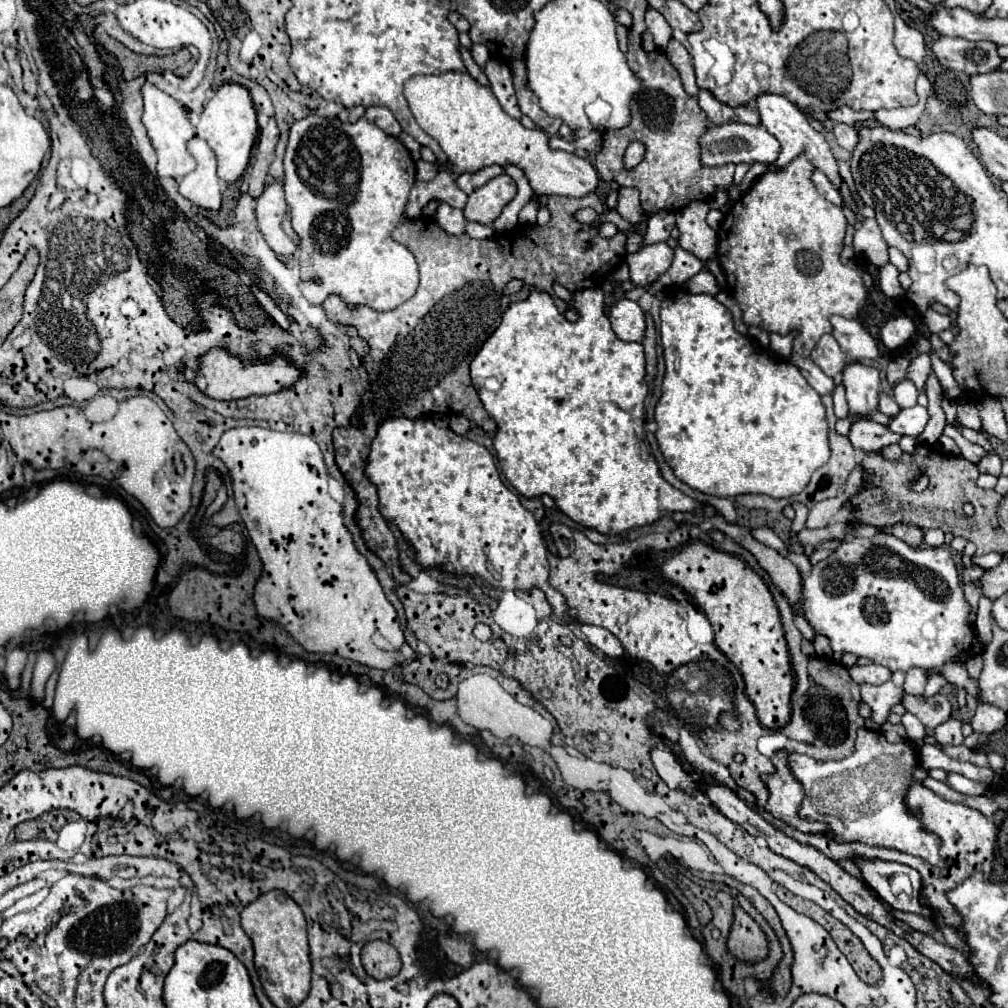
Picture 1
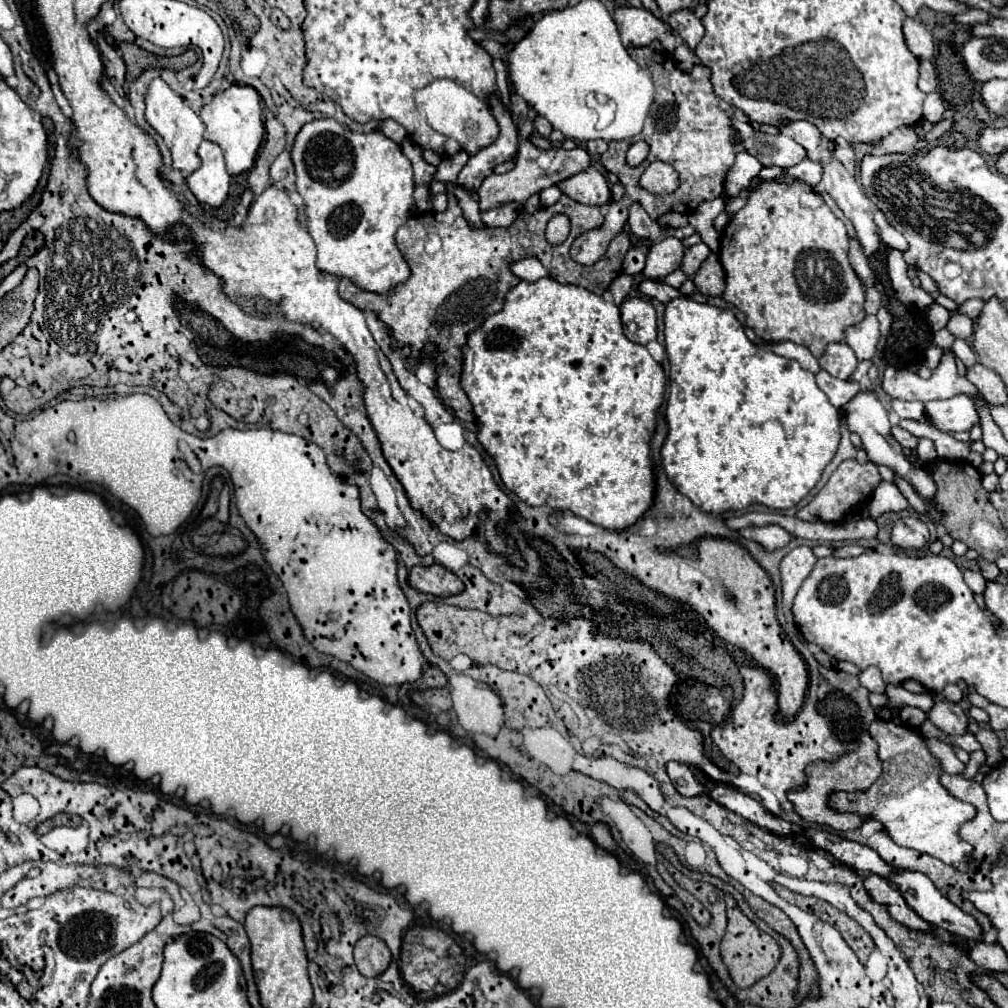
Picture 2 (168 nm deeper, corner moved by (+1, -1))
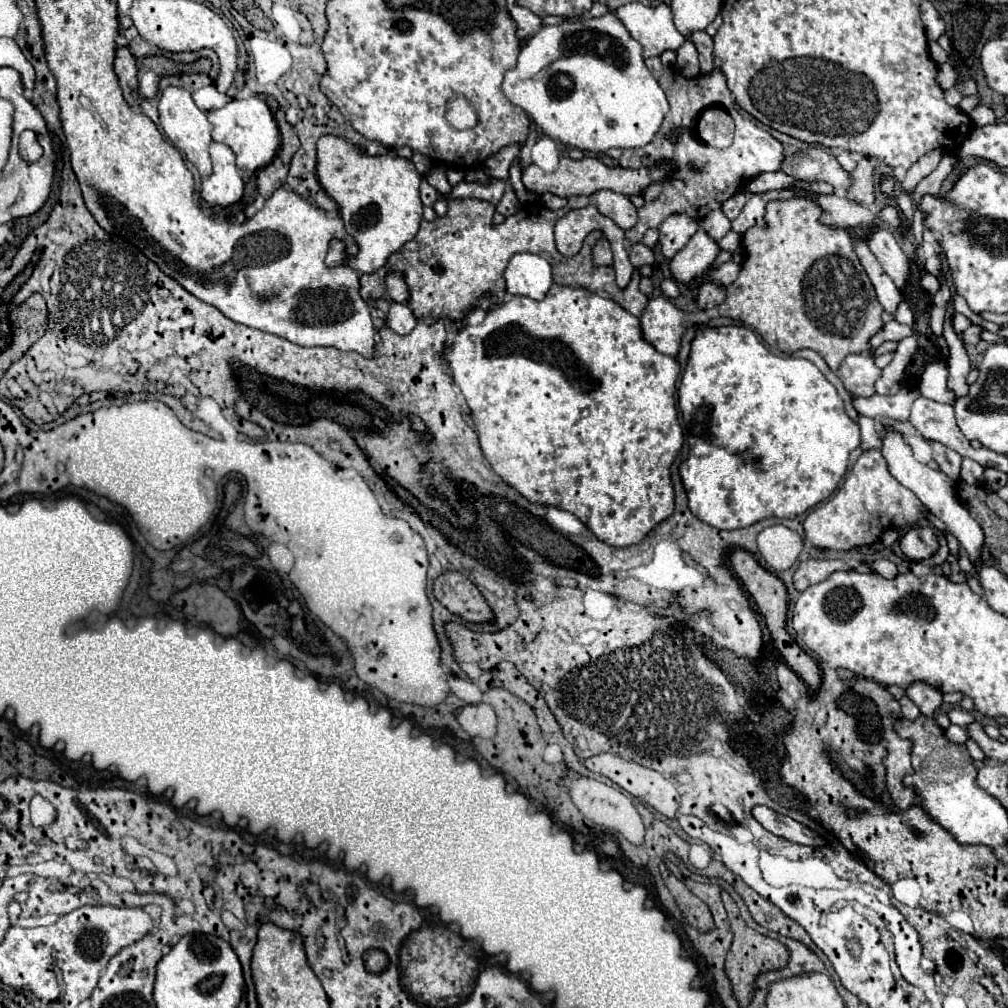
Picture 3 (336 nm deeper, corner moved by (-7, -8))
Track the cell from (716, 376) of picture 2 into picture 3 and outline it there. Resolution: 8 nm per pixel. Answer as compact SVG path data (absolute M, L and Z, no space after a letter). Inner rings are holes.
M699 326L695 330L695 338L691 342L691 352L687 360L687 368L683 372L681 384L679 384L679 408L685 422L685 436L689 442L689 456L679 466L679 476L683 482L683 488L687 492L689 508L691 512L705 524L721 530L735 530L735 528L747 528L763 518L775 516L775 518L795 518L809 508L817 506L825 498L833 494L839 480L845 476L847 460L851 450L855 450L861 442L859 426L845 414L843 400L837 394L835 386L827 382L827 378L809 362L803 358L793 358L792 355L771 351L764 343L761 343L757 334L747 326Z

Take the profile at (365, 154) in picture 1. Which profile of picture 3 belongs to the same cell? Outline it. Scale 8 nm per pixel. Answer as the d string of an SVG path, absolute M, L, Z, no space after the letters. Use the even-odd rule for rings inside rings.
M325 134L317 142L317 180L321 188L339 206L347 234L357 244L357 254L347 256L345 242L333 238L325 264L349 266L359 274L377 272L391 254L399 252L405 242L413 240L423 220L423 204L419 198L419 184L425 178L417 172L411 160L401 156L369 156L353 146L347 138Z

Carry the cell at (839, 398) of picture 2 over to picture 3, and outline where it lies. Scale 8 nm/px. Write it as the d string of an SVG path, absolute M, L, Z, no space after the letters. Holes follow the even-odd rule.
M901 388L893 396L881 396L873 394L869 398L853 396L853 406L861 416L867 418L893 418L893 420L907 420L913 400L919 396L917 388Z

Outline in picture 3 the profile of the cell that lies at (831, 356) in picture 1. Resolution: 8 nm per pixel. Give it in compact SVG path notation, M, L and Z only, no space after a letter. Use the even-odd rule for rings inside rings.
M849 354L837 368L837 376L853 396L875 394L873 384L881 376L869 354Z

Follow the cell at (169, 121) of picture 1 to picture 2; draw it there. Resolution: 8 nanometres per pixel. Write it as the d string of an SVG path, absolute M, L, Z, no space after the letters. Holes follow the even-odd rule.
M153 79L151 81L151 85L147 89L147 95L145 95L145 103L147 103L145 119L163 137L163 141L171 149L173 167L183 171L185 175L189 175L195 169L199 169L201 159L197 155L197 147L203 141L203 131L205 131L205 125L203 125L201 117L163 79Z

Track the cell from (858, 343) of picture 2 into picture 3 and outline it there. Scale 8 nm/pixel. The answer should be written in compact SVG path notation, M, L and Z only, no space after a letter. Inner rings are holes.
M891 320L891 322L887 322L875 336L871 336L871 340L869 340L869 350L867 350L867 352L873 356L875 350L877 350L885 340L901 340L901 338L911 336L911 334L913 334L911 326L901 326L899 322Z

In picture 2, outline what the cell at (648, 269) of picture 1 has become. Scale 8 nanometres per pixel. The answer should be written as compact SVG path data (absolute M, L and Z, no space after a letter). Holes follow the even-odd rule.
M665 237L663 241L655 243L649 249L647 255L647 265L645 265L645 275L651 279L661 279L665 275L669 275L671 271L681 267L683 261L683 251L685 245L681 239L677 237Z

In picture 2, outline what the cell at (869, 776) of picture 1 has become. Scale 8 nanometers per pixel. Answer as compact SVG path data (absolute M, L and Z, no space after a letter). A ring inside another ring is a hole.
M875 719L869 733L879 743L883 775L865 793L833 793L829 805L837 811L851 811L877 819L897 845L929 853L959 871L967 871L975 857L971 857L971 845L959 837L959 829L975 817L975 807L959 801L941 785L941 763L927 749L925 737L919 731L909 725L899 725L893 719Z

